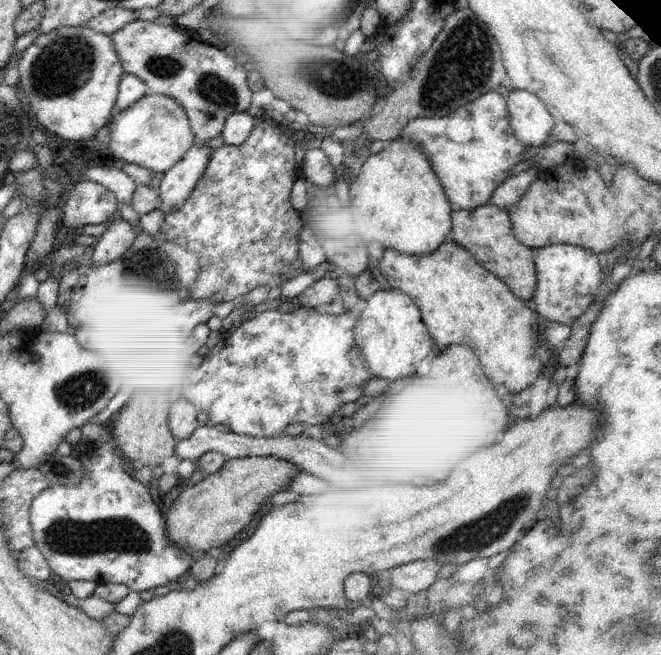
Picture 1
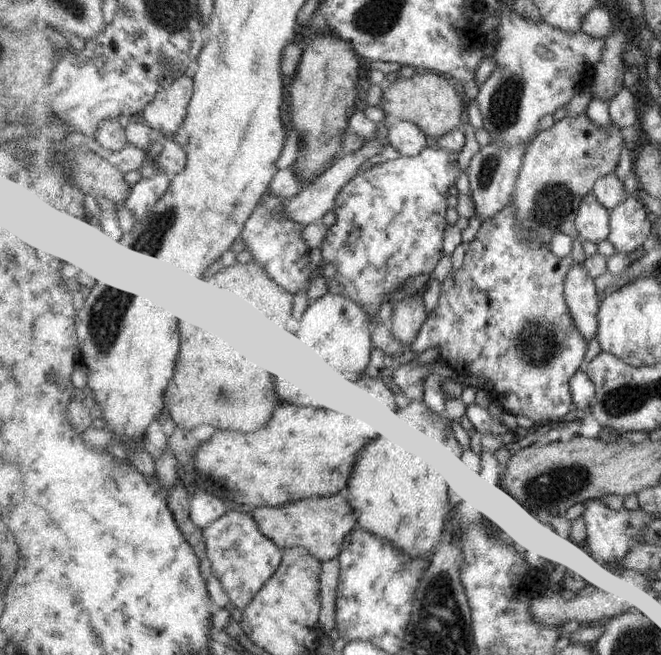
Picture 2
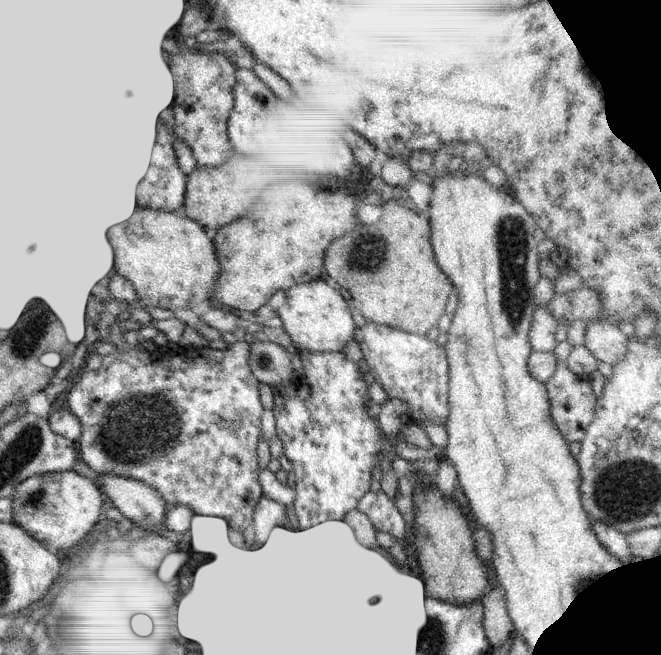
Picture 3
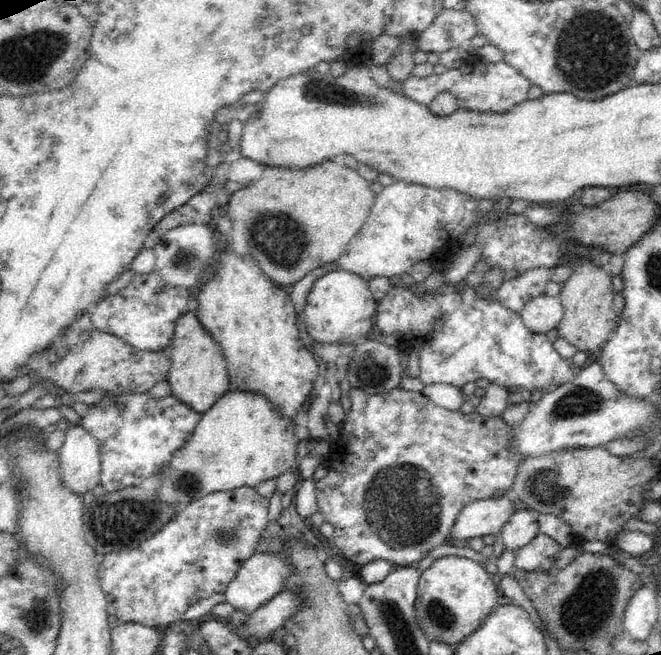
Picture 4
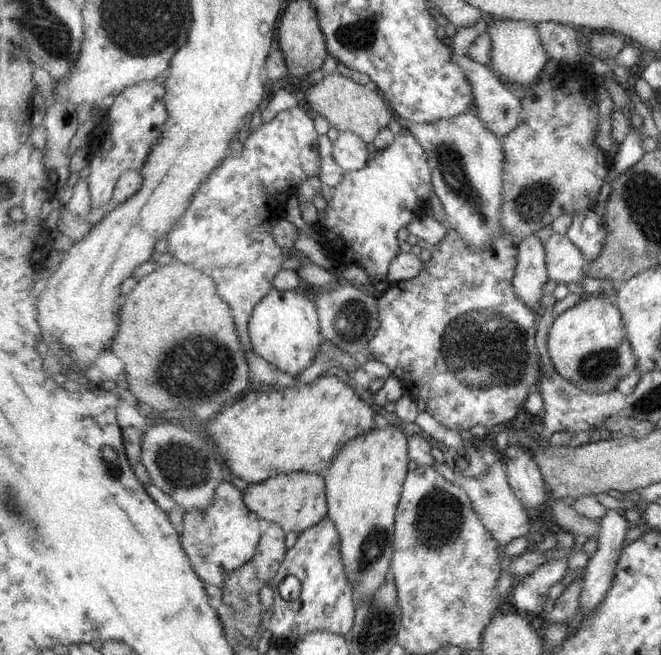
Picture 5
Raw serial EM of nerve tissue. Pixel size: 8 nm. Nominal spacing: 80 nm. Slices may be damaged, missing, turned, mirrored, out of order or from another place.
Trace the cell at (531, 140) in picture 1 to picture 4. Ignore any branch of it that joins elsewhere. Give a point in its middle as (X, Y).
(79, 457)

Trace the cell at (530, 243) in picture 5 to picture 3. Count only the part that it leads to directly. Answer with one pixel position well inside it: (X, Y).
(141, 505)

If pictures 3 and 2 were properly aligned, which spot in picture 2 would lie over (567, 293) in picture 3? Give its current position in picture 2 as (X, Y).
(107, 197)

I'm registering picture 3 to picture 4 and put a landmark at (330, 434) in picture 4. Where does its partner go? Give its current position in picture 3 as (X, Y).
(194, 336)

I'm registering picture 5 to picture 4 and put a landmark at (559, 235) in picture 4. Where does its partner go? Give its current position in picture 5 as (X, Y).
(290, 108)

